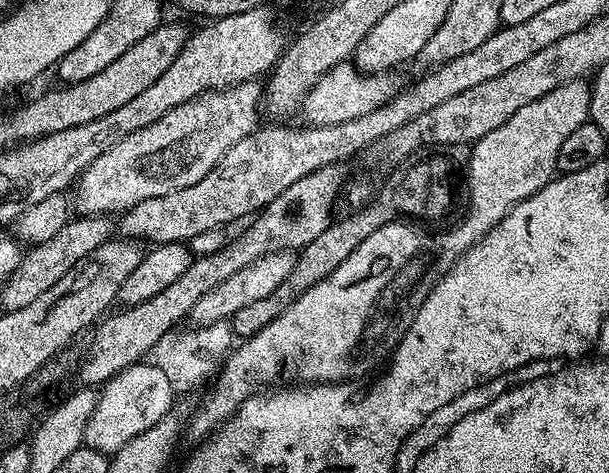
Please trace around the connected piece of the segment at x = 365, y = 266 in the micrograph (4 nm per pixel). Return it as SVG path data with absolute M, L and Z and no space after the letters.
M579 80L560 88L552 88L548 96L540 96L540 100L524 104L524 108L520 108L520 112L516 112L512 120L504 120L504 124L500 124L496 132L488 132L488 136L473 143L471 150L474 151L470 154L470 211L466 215L463 213L453 223L454 227L451 225L431 233L429 229L419 228L414 224L389 222L387 226L376 228L376 232L365 238L356 252L352 252L352 256L341 262L327 278L308 288L308 292L301 294L283 314L276 316L276 320L272 320L264 328L260 328L260 332L231 350L217 371L218 383L211 388L210 395L203 400L194 419L191 422L189 419L188 434L198 438L197 440L213 434L227 418L236 413L246 398L259 388L274 384L269 382L276 381L282 370L286 374L295 374L299 378L297 381L302 384L346 384L354 380L350 378L364 377L369 370L377 371L393 355L394 349L408 332L420 304L424 304L435 284L492 227L500 224L502 217L513 206L544 188L555 177L560 144L564 144L569 134L576 132L576 128L580 128L580 124L587 122L590 117L590 87L589 81Z

